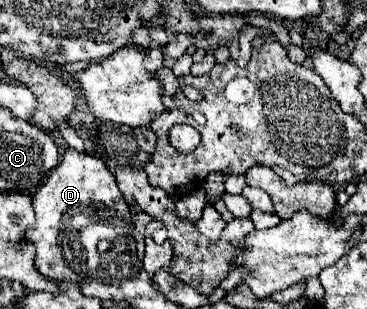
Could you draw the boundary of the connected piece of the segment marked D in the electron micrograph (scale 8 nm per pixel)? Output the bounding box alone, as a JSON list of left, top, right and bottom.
[26,148,128,286]

